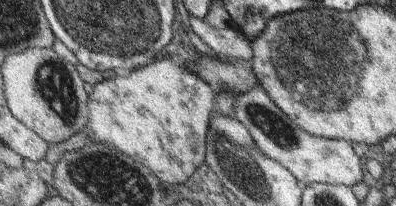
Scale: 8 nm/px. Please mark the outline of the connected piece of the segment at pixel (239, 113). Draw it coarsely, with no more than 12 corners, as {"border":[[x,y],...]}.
{"border":[[260,86],[231,114],[306,186],[362,181],[350,142],[310,135]]}

